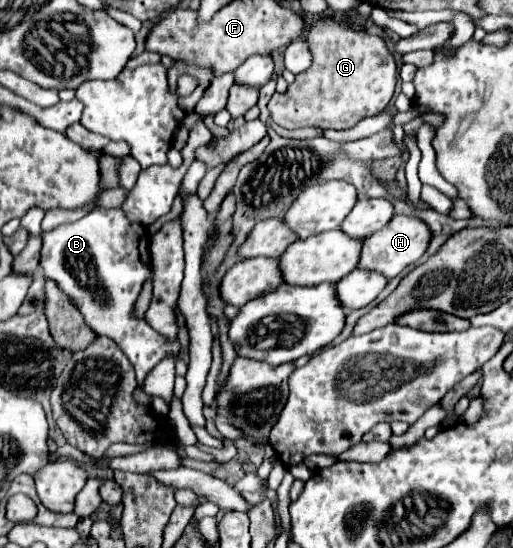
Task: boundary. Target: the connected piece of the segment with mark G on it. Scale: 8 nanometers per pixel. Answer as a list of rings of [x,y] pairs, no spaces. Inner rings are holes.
[[[320,16],[306,28],[312,66],[298,74],[286,94],[274,94],[268,110],[282,128],[334,128],[348,130],[368,116],[384,112],[396,90],[396,60],[386,40],[354,28],[342,16]]]

